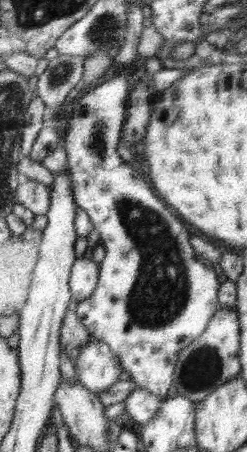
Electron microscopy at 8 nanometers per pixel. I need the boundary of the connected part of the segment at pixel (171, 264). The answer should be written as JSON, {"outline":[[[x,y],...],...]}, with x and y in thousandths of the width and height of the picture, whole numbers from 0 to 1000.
{"outline":[[[478,150],[457,159],[466,166],[449,173],[344,197],[328,221],[308,217],[287,270],[251,305],[275,343],[300,445],[364,480],[377,507],[409,522],[401,538],[433,562],[397,584],[389,637],[360,662],[316,670],[304,692],[364,748],[433,759],[466,779],[530,841],[668,885],[696,869],[696,830],[725,779],[830,735],[846,708],[891,679],[891,626],[870,600],[838,597],[798,573],[737,482],[696,458],[676,460],[660,440],[628,436],[603,407],[551,398],[547,376],[482,345],[474,323],[510,265],[530,159]]]}

